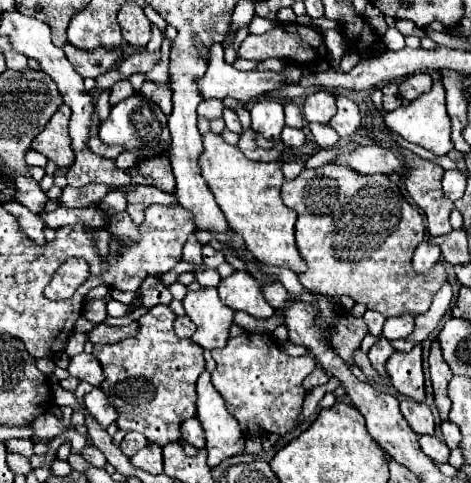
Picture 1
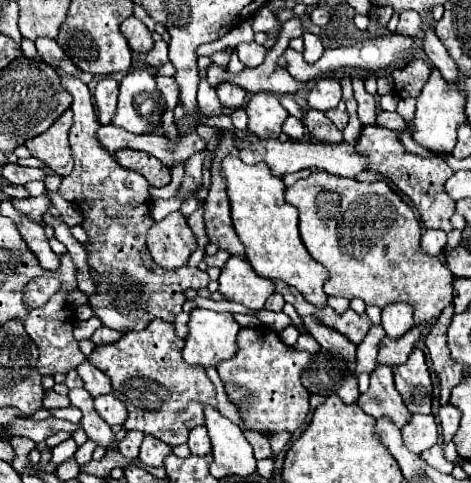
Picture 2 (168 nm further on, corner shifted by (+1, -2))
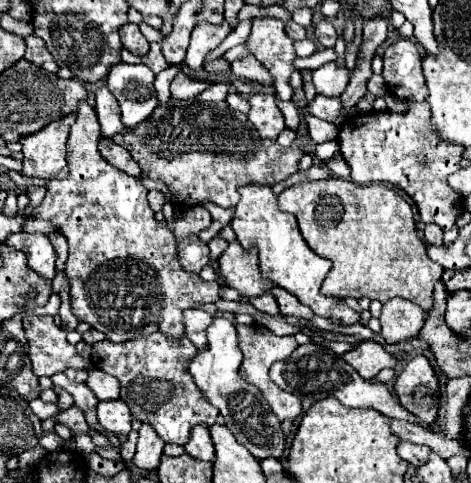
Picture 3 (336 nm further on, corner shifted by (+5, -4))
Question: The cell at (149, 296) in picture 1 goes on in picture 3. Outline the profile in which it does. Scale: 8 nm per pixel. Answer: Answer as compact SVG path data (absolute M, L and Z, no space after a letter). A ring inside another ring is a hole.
M80 102L76 108L76 122L68 136L68 168L70 176L64 180L50 180L42 204L36 208L36 218L50 220L58 232L68 240L66 276L70 280L72 312L78 320L88 322L92 328L106 334L114 342L134 340L152 332L164 332L166 336L184 336L182 310L194 308L202 302L216 302L216 282L206 282L194 272L186 272L178 258L172 256L172 230L154 218L148 206L148 190L138 178L132 178L112 164L108 164L98 152L98 140L102 138L96 112L88 102Z

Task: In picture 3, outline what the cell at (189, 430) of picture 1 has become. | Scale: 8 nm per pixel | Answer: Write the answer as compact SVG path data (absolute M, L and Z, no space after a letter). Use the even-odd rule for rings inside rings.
M196 426L190 434L188 444L184 446L184 450L192 456L192 458L200 458L200 460L214 460L214 446L208 434L206 426Z

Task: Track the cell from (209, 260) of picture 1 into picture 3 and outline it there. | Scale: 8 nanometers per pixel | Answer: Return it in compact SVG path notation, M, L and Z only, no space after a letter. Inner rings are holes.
M214 236L210 242L208 242L208 248L210 248L210 260L218 260L220 258L220 254L228 248L228 242L226 240L222 240L220 236Z

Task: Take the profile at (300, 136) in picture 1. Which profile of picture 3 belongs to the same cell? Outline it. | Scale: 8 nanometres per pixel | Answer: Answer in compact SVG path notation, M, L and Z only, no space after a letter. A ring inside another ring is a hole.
M278 100L278 108L280 108L280 110L282 110L282 114L284 114L286 128L288 128L288 130L298 130L300 114L298 114L296 104L294 104L294 102L280 102L280 100Z

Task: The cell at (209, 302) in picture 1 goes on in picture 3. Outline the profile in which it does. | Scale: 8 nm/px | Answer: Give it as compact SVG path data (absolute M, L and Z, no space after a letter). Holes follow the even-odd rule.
M214 318L212 324L206 328L206 338L206 348L190 360L188 372L192 374L200 390L206 394L210 404L214 404L226 418L226 426L236 436L236 440L240 440L240 444L246 446L254 458L280 458L284 452L284 434L280 430L280 422L276 420L276 416L272 416L272 410L264 402L260 390L242 380L242 376L238 374L242 350L238 346L236 326L226 318Z

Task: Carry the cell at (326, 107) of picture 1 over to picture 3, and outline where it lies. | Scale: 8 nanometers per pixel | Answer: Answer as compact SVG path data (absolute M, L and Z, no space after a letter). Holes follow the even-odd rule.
M328 62L312 72L312 84L316 94L326 98L338 98L348 86L348 72L344 66Z

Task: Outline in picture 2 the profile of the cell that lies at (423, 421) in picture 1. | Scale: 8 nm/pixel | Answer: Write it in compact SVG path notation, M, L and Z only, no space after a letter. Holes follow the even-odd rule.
M414 414L412 422L402 430L402 440L404 440L404 446L414 454L422 454L424 450L432 448L438 442L434 416Z

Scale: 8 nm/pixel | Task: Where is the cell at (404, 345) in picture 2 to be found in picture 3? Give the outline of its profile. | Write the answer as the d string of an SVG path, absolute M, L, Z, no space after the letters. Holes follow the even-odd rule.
M372 340L360 342L354 350L344 354L344 360L348 360L348 364L352 364L352 368L364 380L374 378L384 368L396 368L396 364L398 364L396 356L388 354L382 344L372 342Z

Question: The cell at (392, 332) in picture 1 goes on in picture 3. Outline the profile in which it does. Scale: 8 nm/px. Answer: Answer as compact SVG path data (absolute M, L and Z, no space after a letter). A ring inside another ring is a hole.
M392 298L382 306L380 322L382 322L382 338L388 344L396 344L400 340L408 340L418 336L424 326L424 310L404 298Z

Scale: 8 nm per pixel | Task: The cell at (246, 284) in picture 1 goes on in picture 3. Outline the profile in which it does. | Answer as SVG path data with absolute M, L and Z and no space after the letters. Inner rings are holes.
M232 242L226 252L218 260L220 276L224 278L226 286L238 290L242 298L258 298L272 290L272 282L260 280L260 270L256 268L256 256L252 252L244 252L240 244Z

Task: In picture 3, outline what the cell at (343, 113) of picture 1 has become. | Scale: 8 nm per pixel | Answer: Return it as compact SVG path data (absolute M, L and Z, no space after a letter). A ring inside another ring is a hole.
M316 96L314 102L312 102L312 106L308 104L308 110L310 110L310 114L314 114L316 118L326 120L326 122L330 122L330 124L334 124L334 126L342 126L342 122L346 120L346 118L342 116L342 104L340 104L338 98L326 100L326 98L322 98L322 96Z

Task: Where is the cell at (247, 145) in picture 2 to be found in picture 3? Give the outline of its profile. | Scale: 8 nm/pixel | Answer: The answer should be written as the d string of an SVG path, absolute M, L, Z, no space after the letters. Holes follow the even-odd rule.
M196 98L188 100L168 100L168 104L158 104L152 116L122 134L112 138L116 144L124 146L132 158L144 168L144 176L140 178L148 190L160 190L166 196L166 202L176 206L184 204L202 204L202 200L212 200L218 206L232 208L236 206L236 188L240 184L256 182L256 184L276 184L298 172L300 158L306 154L302 148L282 148L272 140L260 140L258 132L248 124L246 114L238 114L228 110L226 102L198 102Z

